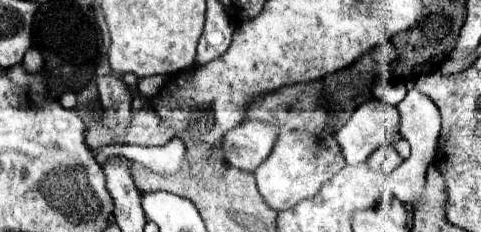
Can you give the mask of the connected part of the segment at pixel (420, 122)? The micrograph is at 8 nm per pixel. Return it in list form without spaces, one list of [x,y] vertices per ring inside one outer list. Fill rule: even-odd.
[[[411,89],[407,97],[397,105],[401,113],[401,123],[399,123],[399,133],[403,139],[409,141],[411,145],[411,155],[409,159],[403,161],[401,167],[397,167],[389,177],[391,177],[391,189],[397,199],[403,203],[415,203],[415,199],[421,197],[423,187],[425,187],[425,171],[427,167],[435,161],[437,155],[437,139],[439,139],[439,129],[441,129],[441,115],[437,105],[423,95],[417,89]]]

